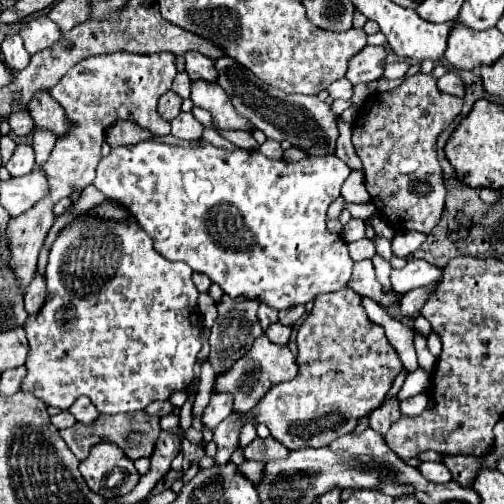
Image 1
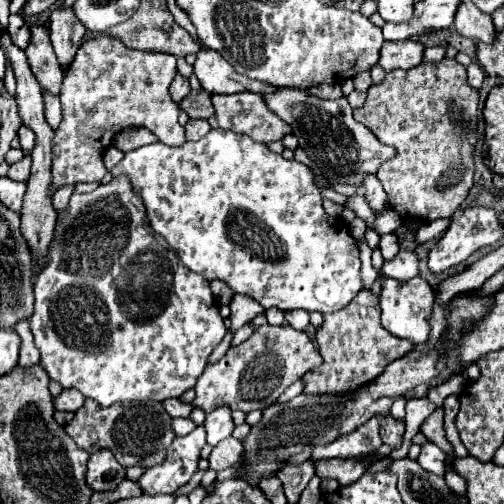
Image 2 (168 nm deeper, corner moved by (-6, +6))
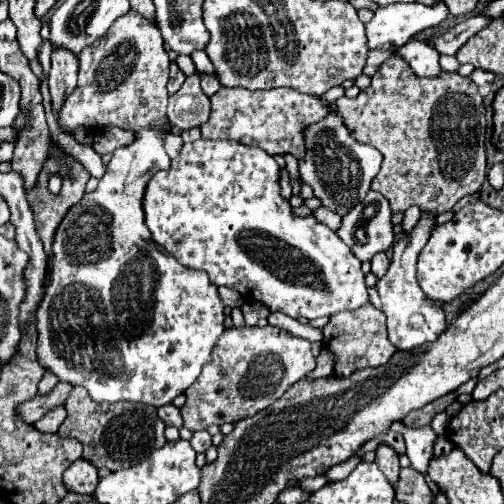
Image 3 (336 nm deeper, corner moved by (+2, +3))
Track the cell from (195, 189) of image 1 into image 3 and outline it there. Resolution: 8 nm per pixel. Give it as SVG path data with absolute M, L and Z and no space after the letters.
M198 139L194 143L184 143L180 155L172 159L170 169L158 171L152 177L152 181L148 183L146 195L144 195L144 213L146 213L146 225L152 231L152 237L158 245L162 245L168 253L172 253L182 265L206 271L210 275L212 283L216 283L218 287L224 285L224 287L236 289L244 297L244 301L258 301L258 303L264 303L270 311L280 311L294 319L306 317L308 321L318 319L318 317L330 317L338 311L356 311L362 305L370 303L366 283L364 283L364 273L360 271L360 259L356 259L356 255L352 255L350 247L344 241L340 241L338 235L330 227L318 223L314 217L292 215L290 203L286 199L282 199L282 195L280 195L278 163L274 161L274 157L270 157L266 151L262 151L258 147L246 147L236 141L210 141L210 139Z

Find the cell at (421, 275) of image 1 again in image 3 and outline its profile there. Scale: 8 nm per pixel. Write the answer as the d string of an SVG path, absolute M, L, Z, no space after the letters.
M378 253L376 257L372 257L372 273L374 273L378 279L384 277L384 273L388 271L388 267L390 267L390 259L388 259L386 253Z

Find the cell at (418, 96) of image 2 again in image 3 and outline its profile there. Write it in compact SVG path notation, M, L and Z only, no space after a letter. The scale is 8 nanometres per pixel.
M392 53L392 57L374 73L368 87L354 99L346 95L340 97L336 109L358 143L372 145L382 153L382 167L372 179L372 189L390 201L394 213L416 205L422 211L440 215L450 211L462 197L472 195L482 187L486 179L486 107L478 87L468 77L442 71L438 77L420 79L400 55Z

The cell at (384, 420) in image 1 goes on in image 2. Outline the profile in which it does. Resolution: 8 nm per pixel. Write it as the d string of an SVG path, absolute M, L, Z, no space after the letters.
M384 416L380 420L380 436L382 436L382 442L392 446L392 448L400 448L402 444L402 436L404 436L404 420L396 420L394 416Z

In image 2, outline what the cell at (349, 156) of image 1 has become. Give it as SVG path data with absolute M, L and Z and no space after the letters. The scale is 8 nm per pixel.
M374 174L364 176L364 196L366 196L366 200L374 212L388 208L388 196L386 196L380 180Z

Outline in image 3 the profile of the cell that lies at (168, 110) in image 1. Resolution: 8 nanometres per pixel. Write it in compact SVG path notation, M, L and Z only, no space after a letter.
M172 61L170 63L170 81L168 81L168 93L172 95L172 93L176 93L180 87L182 87L182 83L184 83L184 79L186 79L186 75L180 71L180 67Z

